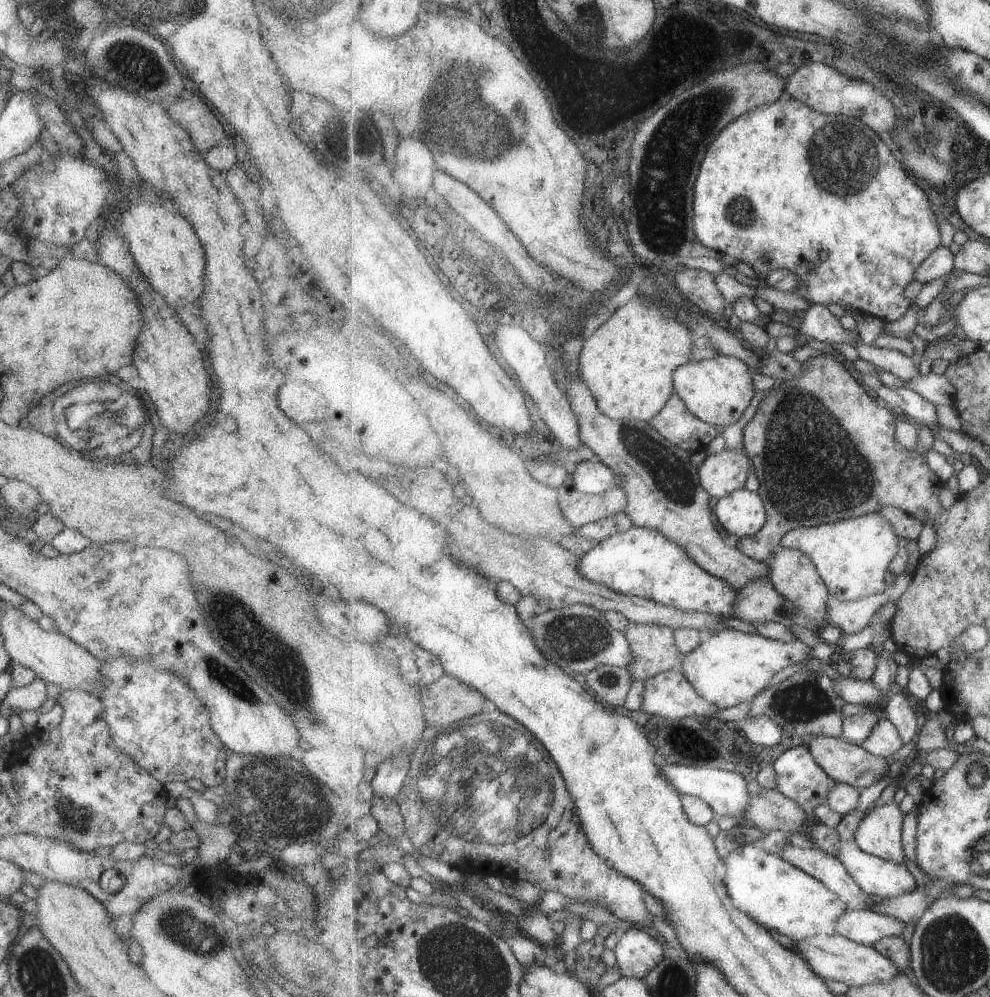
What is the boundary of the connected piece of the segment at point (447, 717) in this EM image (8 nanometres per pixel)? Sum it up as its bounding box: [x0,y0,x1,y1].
[421,673,486,729]

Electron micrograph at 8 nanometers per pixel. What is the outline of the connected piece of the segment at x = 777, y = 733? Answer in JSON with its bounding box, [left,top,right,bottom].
[741,716,785,746]

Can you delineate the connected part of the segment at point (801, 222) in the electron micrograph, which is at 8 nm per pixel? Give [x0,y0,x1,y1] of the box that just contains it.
[694,95,943,323]

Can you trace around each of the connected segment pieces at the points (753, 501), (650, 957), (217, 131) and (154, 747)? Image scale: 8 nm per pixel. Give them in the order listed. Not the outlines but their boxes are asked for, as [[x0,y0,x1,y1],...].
[[715,488,769,537],[614,926,665,978],[166,96,227,153],[99,658,227,787]]

